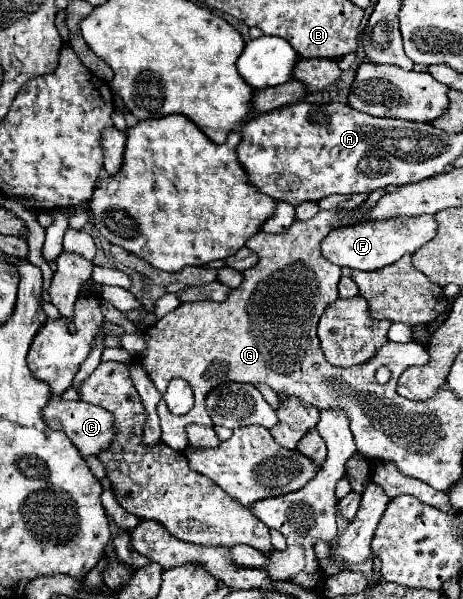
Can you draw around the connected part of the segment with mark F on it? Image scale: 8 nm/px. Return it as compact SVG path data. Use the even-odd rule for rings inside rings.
M418 216L418 218L396 218L382 220L380 224L354 224L344 226L336 232L330 232L324 238L322 252L328 260L338 266L348 266L354 270L380 270L406 254L414 254L426 242L436 236L436 220L434 216Z

